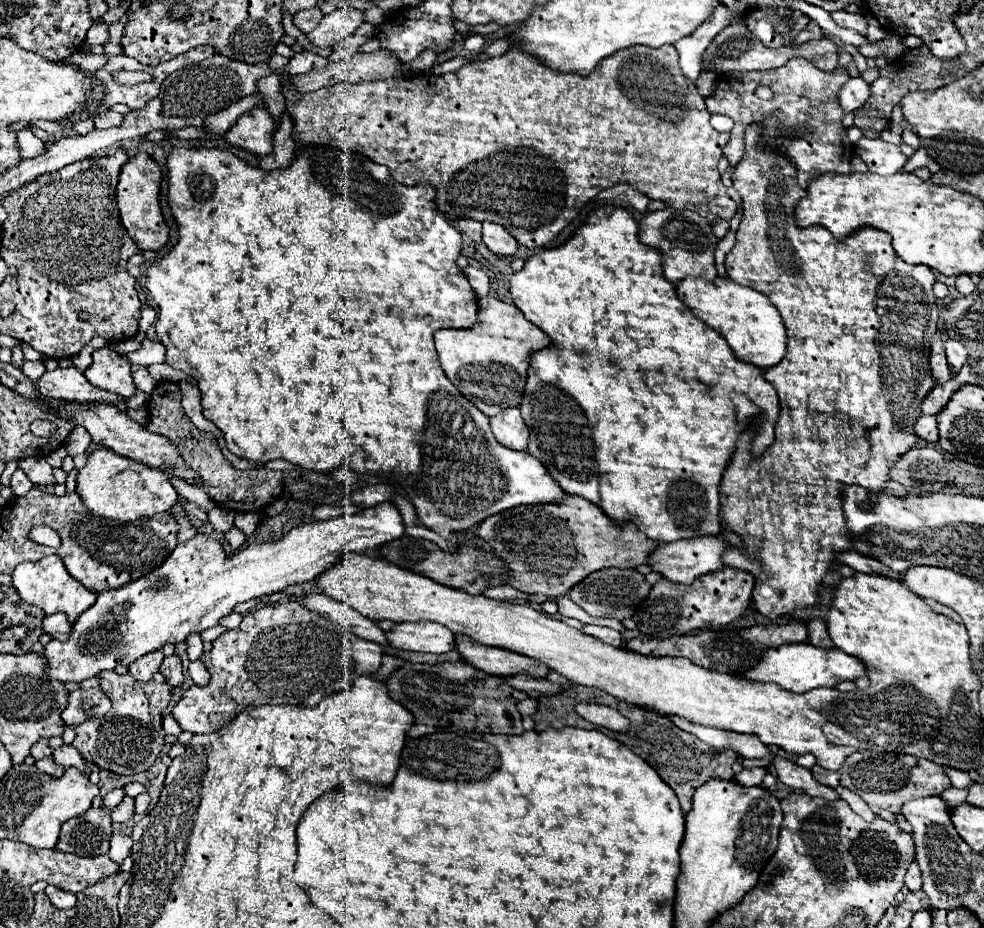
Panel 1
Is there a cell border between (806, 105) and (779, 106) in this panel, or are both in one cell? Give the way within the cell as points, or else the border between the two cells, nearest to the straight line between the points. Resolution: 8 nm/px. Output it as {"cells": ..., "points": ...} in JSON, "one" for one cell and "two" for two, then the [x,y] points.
{"cells":"one","points":[[792,107]]}

